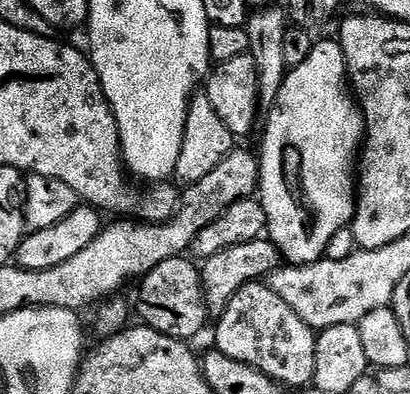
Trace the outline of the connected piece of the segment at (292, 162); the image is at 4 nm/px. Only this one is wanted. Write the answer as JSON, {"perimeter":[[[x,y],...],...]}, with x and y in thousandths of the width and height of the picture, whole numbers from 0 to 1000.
{"perimeter":[[[824,99],[788,102],[761,109],[754,147],[734,157],[734,168],[707,175],[700,190],[690,195],[690,216],[676,239],[671,261],[659,266],[651,294],[651,338],[641,345],[641,368],[627,376],[632,401],[632,475],[627,480],[629,505],[641,520],[651,571],[646,576],[649,596],[656,602],[671,632],[680,637],[683,652],[702,673],[737,675],[744,670],[768,670],[776,660],[790,657],[798,645],[802,614],[812,607],[812,594],[822,584],[849,576],[856,556],[866,548],[866,513],[871,505],[871,388],[883,378],[890,353],[890,317],[885,310],[885,287],[851,221],[851,195],[846,190],[846,160],[837,145],[837,129],[827,114]]]}

